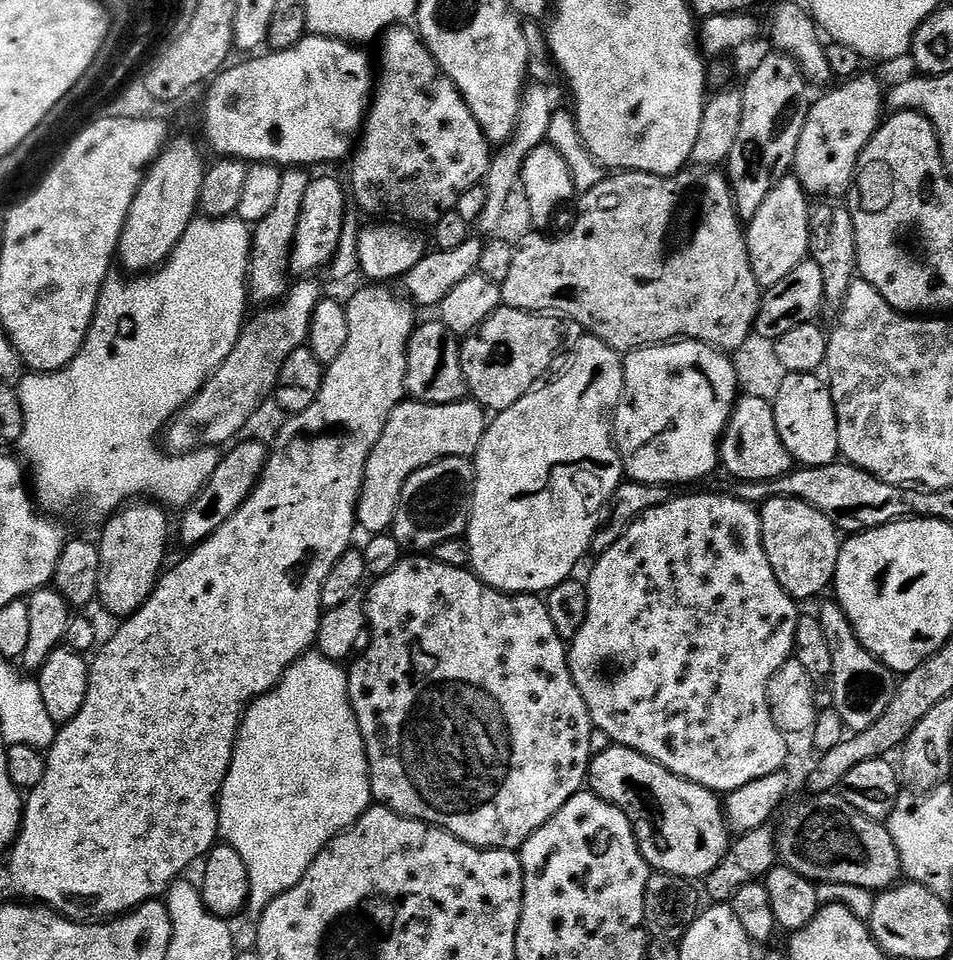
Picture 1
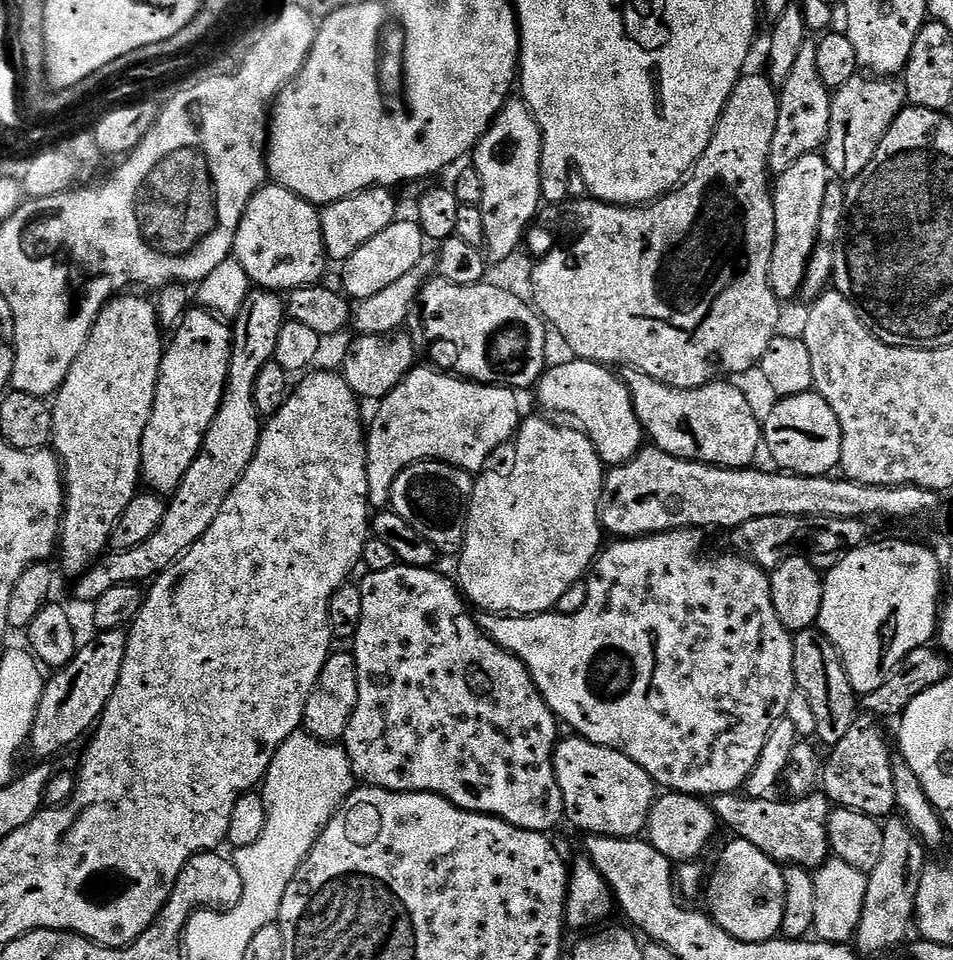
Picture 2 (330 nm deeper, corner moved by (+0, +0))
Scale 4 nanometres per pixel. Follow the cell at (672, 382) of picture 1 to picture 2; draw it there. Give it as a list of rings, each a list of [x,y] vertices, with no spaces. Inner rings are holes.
[[[568,358],[565,364],[553,363],[540,378],[540,383],[535,389],[536,396],[540,399],[540,404],[550,411],[565,412],[568,416],[573,416],[575,423],[583,432],[592,439],[592,445],[596,448],[596,453],[605,465],[615,466],[626,463],[634,459],[636,453],[642,448],[646,440],[644,428],[638,422],[638,414],[632,405],[632,395],[627,384],[619,375],[615,376],[611,367],[603,364],[596,364],[593,360],[582,360],[579,358]]]

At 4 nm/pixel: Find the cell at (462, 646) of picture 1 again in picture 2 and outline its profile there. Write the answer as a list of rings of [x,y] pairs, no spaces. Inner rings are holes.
[[[397,563],[395,568],[381,572],[368,572],[358,587],[362,594],[362,622],[354,637],[354,655],[358,670],[358,702],[350,718],[342,747],[352,763],[352,774],[357,781],[374,788],[391,792],[438,792],[448,797],[450,803],[468,812],[480,812],[496,816],[518,829],[549,833],[560,820],[563,821],[564,799],[558,786],[552,759],[558,743],[556,724],[558,717],[545,702],[544,695],[532,681],[527,666],[505,650],[499,648],[480,627],[477,617],[468,613],[469,605],[455,583],[439,576],[432,568],[411,568],[409,564]]]

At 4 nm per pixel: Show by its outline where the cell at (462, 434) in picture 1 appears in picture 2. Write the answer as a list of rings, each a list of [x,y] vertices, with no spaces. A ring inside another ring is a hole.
[[[432,366],[413,368],[389,396],[379,401],[380,409],[366,432],[369,505],[376,510],[387,509],[394,478],[419,460],[441,460],[464,472],[479,473],[483,464],[515,437],[522,423],[516,396],[511,388],[476,384]]]

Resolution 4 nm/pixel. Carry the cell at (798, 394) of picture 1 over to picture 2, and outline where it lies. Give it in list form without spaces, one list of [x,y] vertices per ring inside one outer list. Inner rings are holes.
[[[813,390],[797,396],[785,396],[777,399],[770,410],[770,416],[762,422],[762,444],[772,455],[777,469],[792,472],[795,476],[826,476],[835,473],[840,468],[842,454],[842,426],[838,426],[838,414],[830,410],[826,398]]]

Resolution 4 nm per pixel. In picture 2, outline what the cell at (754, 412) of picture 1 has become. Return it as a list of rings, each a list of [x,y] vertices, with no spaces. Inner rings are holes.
[[[635,370],[623,373],[622,379],[632,395],[632,405],[638,414],[638,422],[644,428],[647,439],[676,459],[694,463],[712,464],[715,468],[747,468],[753,463],[756,451],[762,448],[762,421],[755,416],[750,402],[735,383],[709,382],[700,388],[672,388],[646,374]]]

